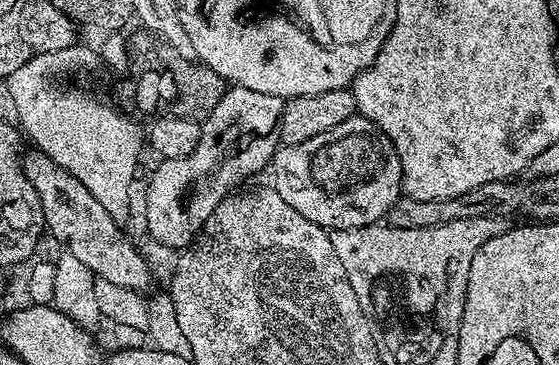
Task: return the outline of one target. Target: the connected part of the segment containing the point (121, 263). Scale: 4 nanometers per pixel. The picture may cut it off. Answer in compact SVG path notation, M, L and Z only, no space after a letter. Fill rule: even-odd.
M27 150L22 156L22 168L28 181L32 181L32 189L36 189L36 197L40 197L42 221L49 238L51 235L56 242L63 243L61 246L64 250L72 253L72 257L77 257L82 264L88 265L95 277L112 281L112 285L124 285L124 289L146 293L150 287L150 267L145 257L134 248L133 241L122 233L123 228L108 213L108 209L104 209L104 205L100 205L100 201L96 201L96 197L92 197L92 193L88 193L88 189L84 189L84 185L76 181L72 173L68 173L68 169L56 165L52 157L40 150Z

